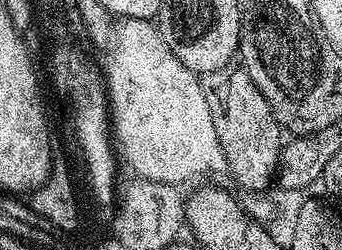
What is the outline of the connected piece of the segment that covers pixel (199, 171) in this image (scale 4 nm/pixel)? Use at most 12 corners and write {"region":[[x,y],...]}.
{"region":[[127,18],[103,63],[131,172],[228,175],[200,77]]}

